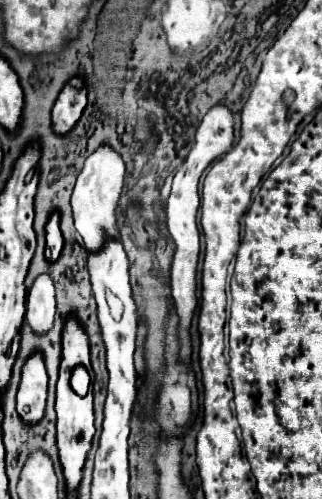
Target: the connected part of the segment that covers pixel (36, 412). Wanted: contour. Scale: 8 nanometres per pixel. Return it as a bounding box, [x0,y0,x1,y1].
[18,355,48,423]

